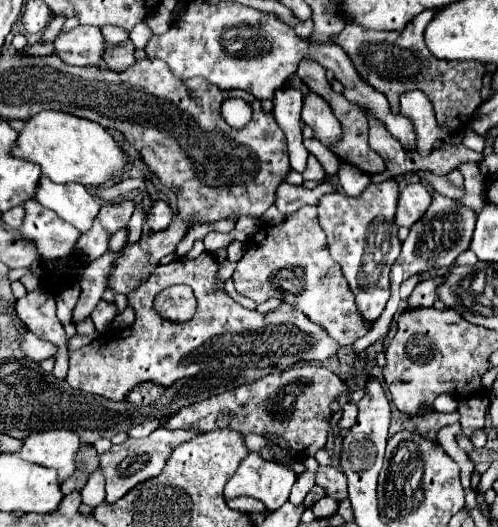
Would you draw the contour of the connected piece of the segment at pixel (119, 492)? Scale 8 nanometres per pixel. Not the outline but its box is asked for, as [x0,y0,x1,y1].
[100,428,194,502]

